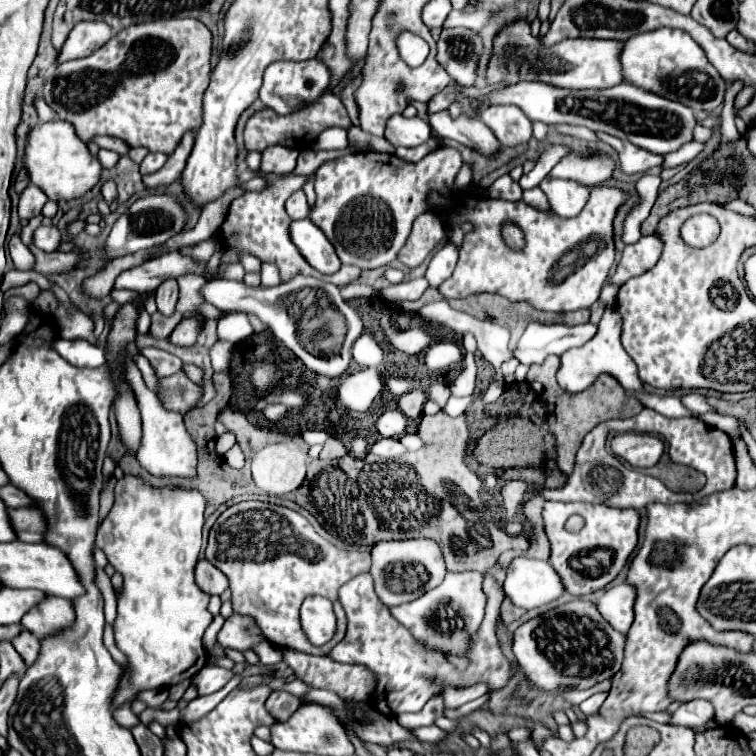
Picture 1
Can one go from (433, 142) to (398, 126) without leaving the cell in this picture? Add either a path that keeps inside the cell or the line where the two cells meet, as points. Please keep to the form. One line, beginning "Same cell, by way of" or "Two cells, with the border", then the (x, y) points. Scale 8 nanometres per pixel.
Two cells, with the border (396, 148), (415, 148), (426, 143), (431, 137), (433, 137)

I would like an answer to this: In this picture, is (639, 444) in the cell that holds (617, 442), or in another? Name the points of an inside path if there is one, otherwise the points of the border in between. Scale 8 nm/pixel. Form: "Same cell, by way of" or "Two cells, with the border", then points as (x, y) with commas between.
Same cell, by way of (629, 442)

